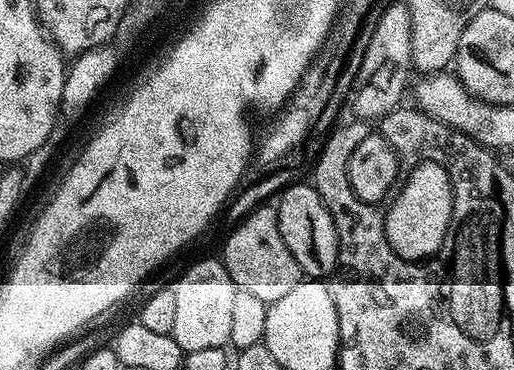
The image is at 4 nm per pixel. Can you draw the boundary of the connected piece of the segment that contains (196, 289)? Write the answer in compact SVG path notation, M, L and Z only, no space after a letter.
M221 259L196 261L178 281L173 281L172 287L176 294L176 323L172 325L172 335L183 353L226 348L232 334L232 306L238 289Z

